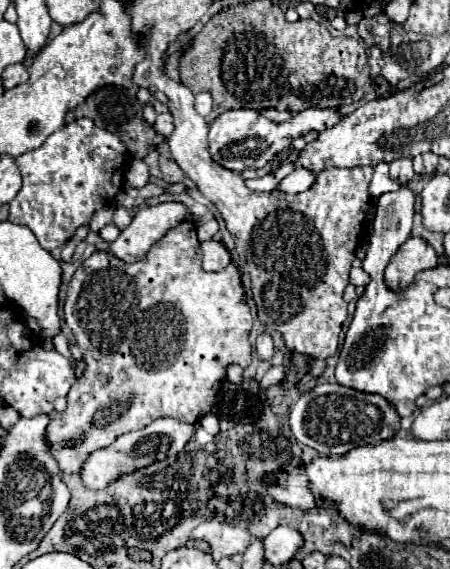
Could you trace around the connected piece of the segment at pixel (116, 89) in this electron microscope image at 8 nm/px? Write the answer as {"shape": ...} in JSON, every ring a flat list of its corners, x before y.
{"shape":[[104,86,92,92,82,104,74,108,76,118,90,118,98,128,106,128,112,134,120,136,126,144,128,152,134,158,144,158,152,146,158,146,164,138,156,136,152,128,146,126,142,118,142,104,136,100,136,88,122,88,122,86]]}

